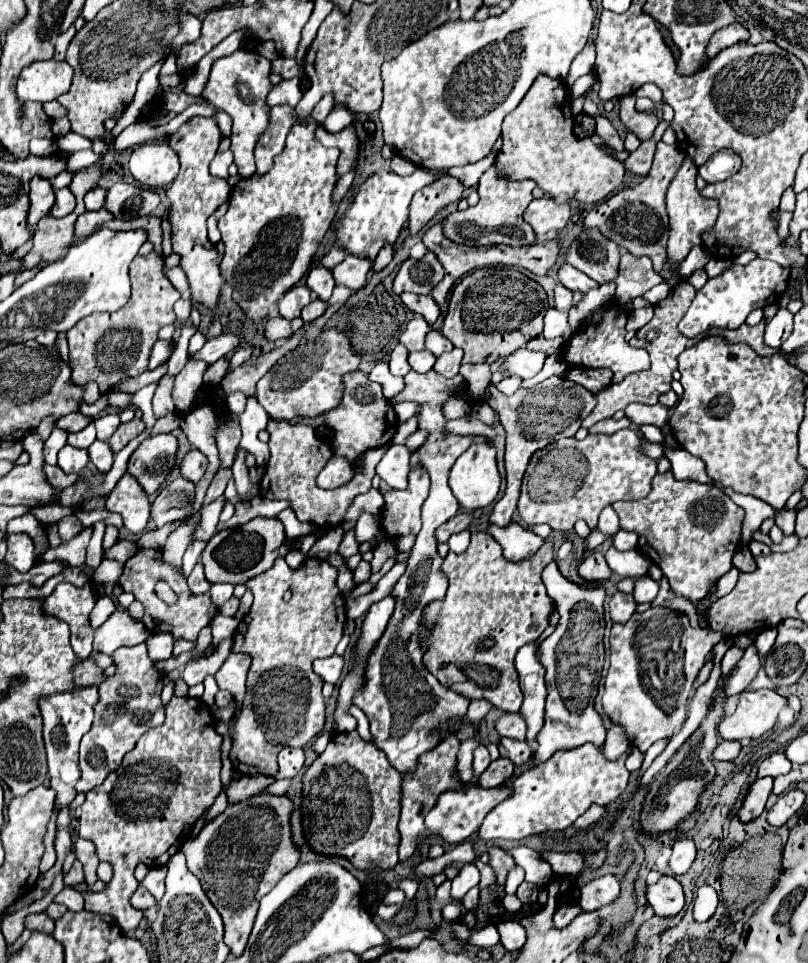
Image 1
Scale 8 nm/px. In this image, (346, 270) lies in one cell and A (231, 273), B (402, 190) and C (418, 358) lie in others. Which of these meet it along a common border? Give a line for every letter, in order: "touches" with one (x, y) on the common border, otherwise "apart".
A: apart
B: touches (360, 257)
C: apart

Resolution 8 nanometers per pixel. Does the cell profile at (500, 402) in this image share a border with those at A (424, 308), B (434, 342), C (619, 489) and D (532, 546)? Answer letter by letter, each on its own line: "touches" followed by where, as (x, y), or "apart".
A: apart
B: apart
C: touches (528, 464)
D: touches (499, 525)

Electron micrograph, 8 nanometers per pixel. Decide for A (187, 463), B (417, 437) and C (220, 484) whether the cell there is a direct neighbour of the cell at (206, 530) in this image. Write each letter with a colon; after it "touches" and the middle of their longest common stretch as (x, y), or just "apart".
A: apart
B: apart
C: touches (212, 500)

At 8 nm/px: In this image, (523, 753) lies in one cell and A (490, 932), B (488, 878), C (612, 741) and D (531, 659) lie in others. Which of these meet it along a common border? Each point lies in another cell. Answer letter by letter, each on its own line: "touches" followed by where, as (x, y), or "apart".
A: apart
B: apart
C: apart
D: touches (528, 744)

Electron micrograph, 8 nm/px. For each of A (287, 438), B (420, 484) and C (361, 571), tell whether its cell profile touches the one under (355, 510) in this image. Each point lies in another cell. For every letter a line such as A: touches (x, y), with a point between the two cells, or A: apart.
A: touches (351, 503)
B: touches (383, 504)
C: apart

